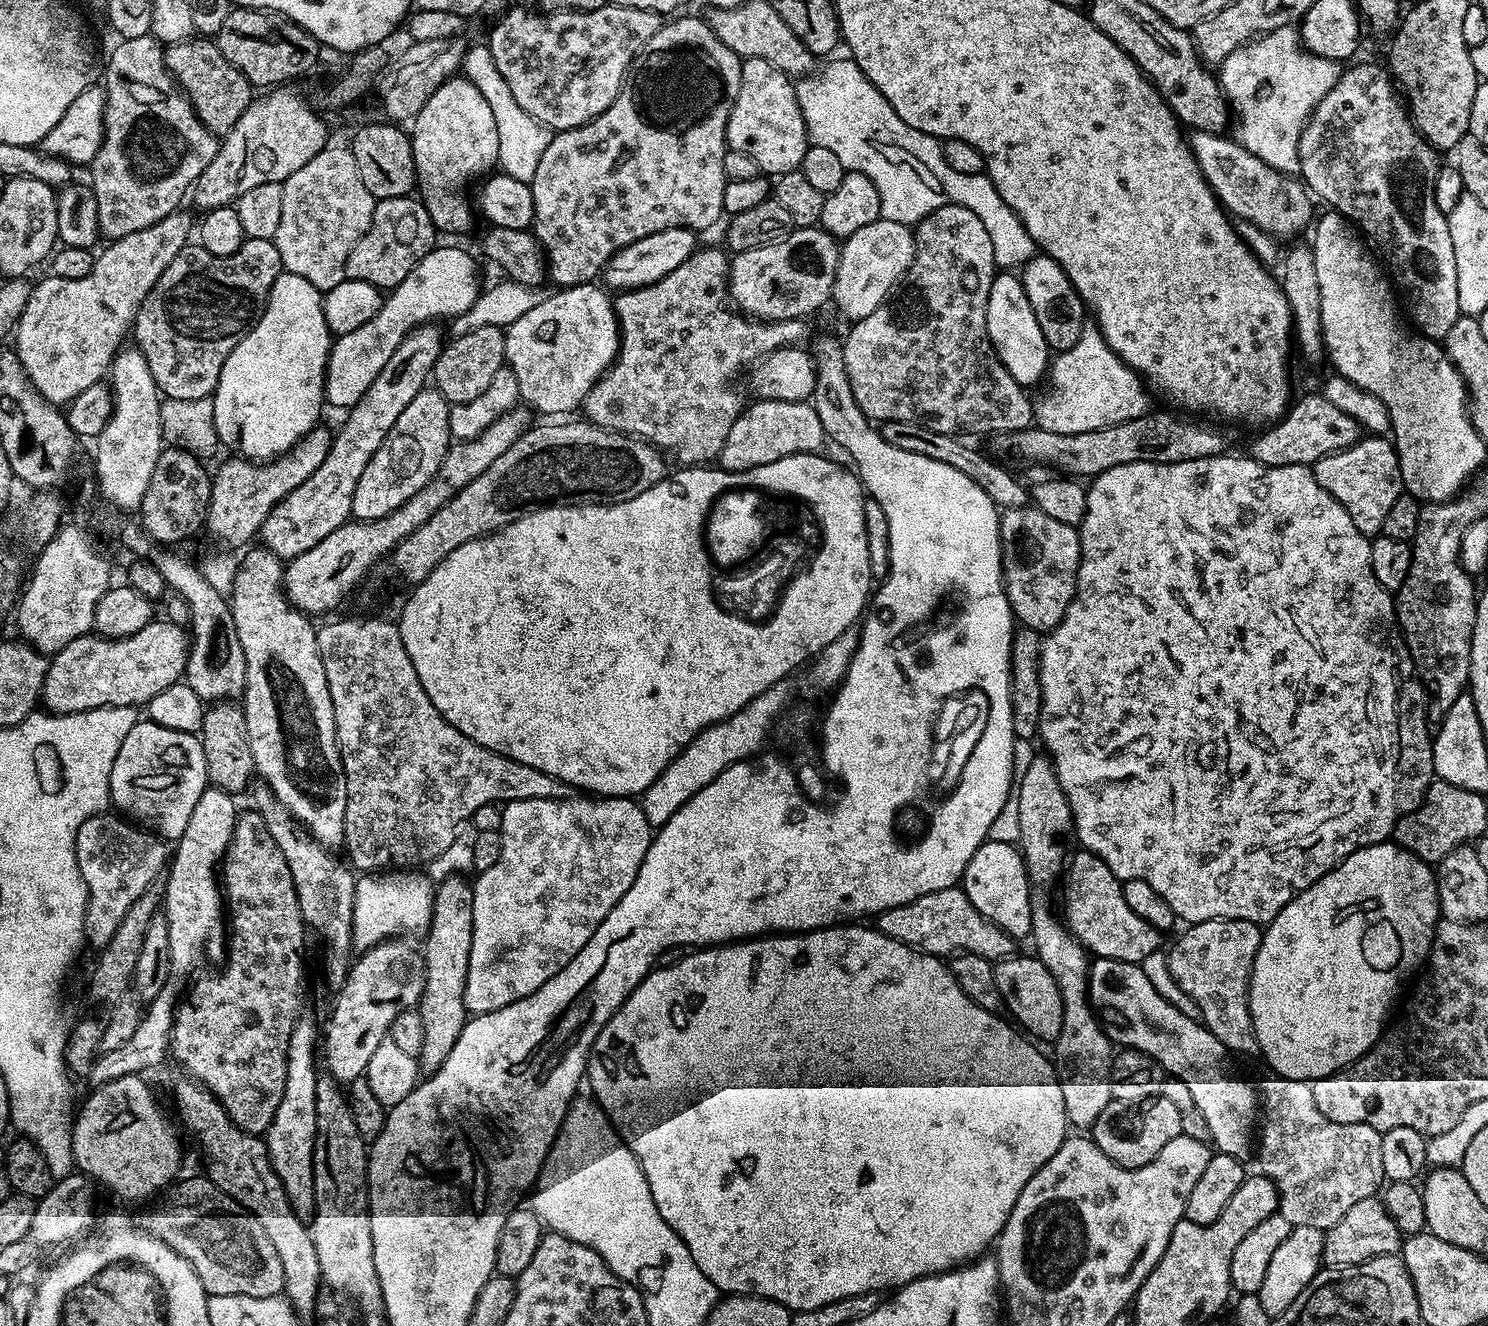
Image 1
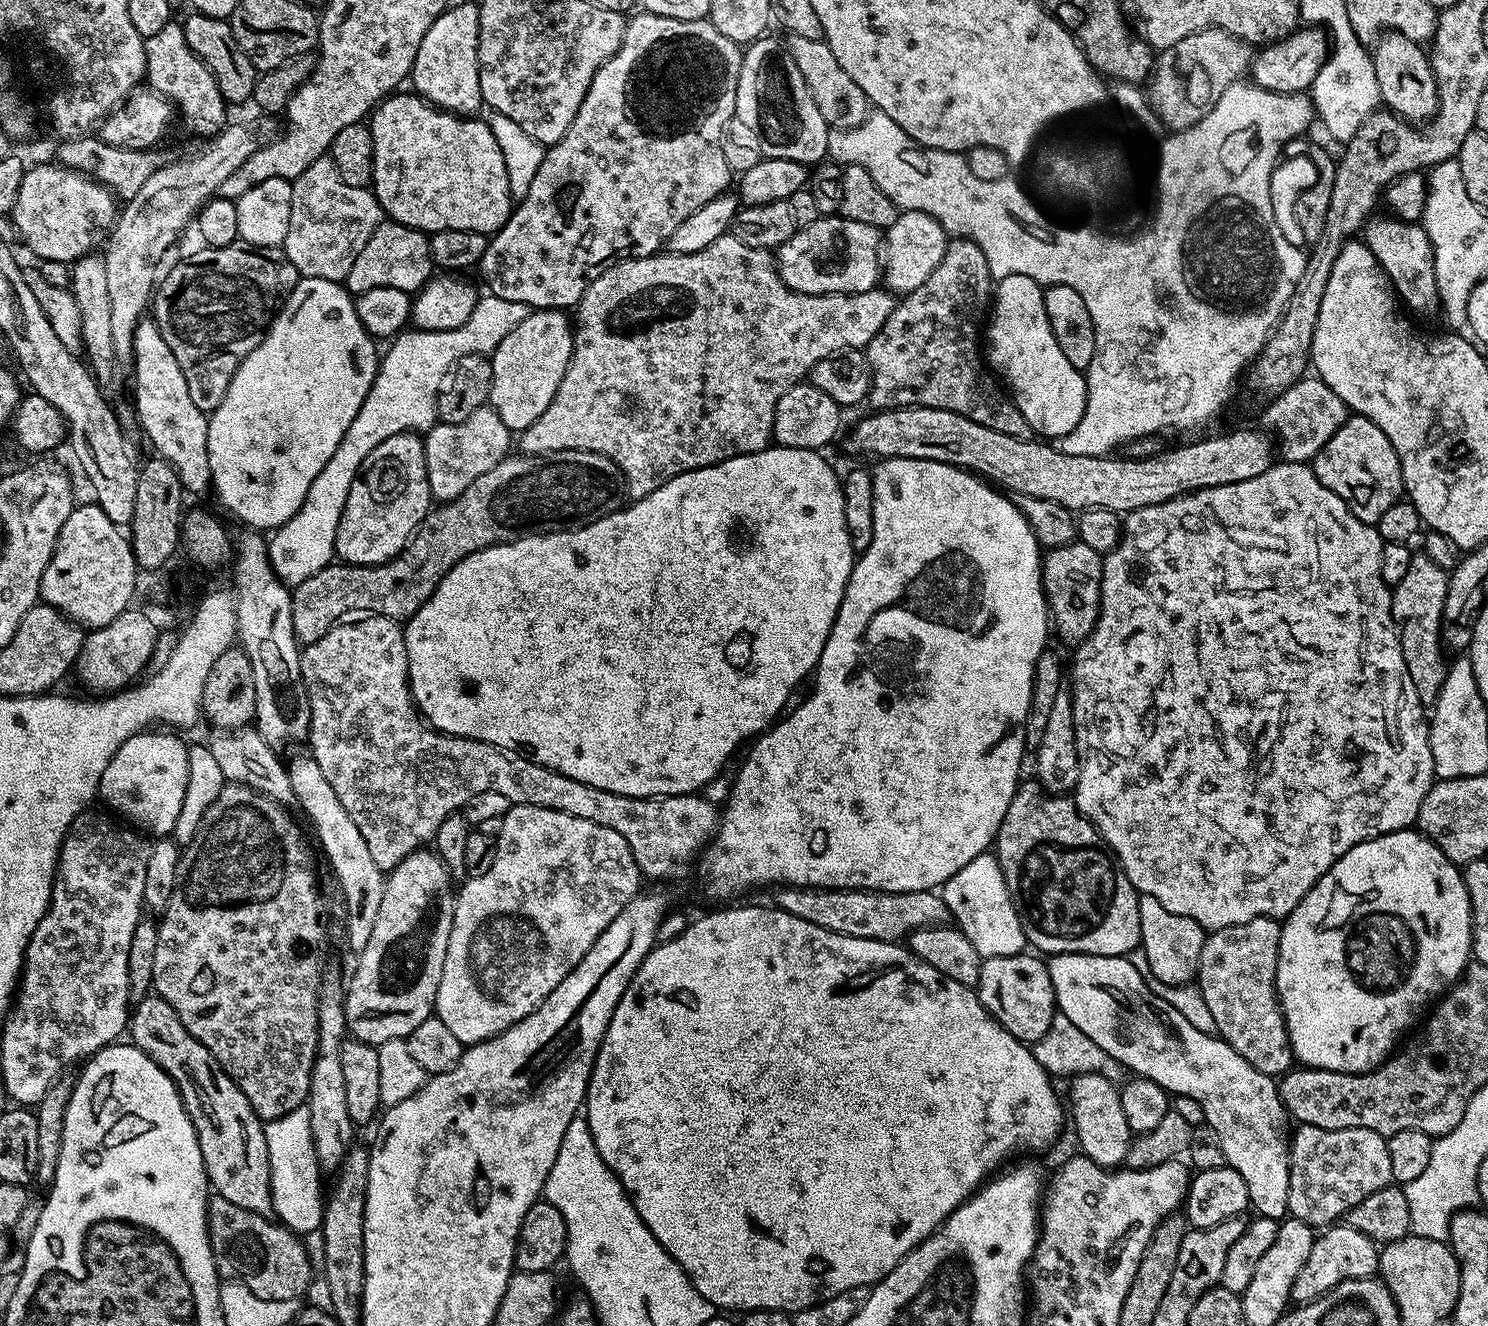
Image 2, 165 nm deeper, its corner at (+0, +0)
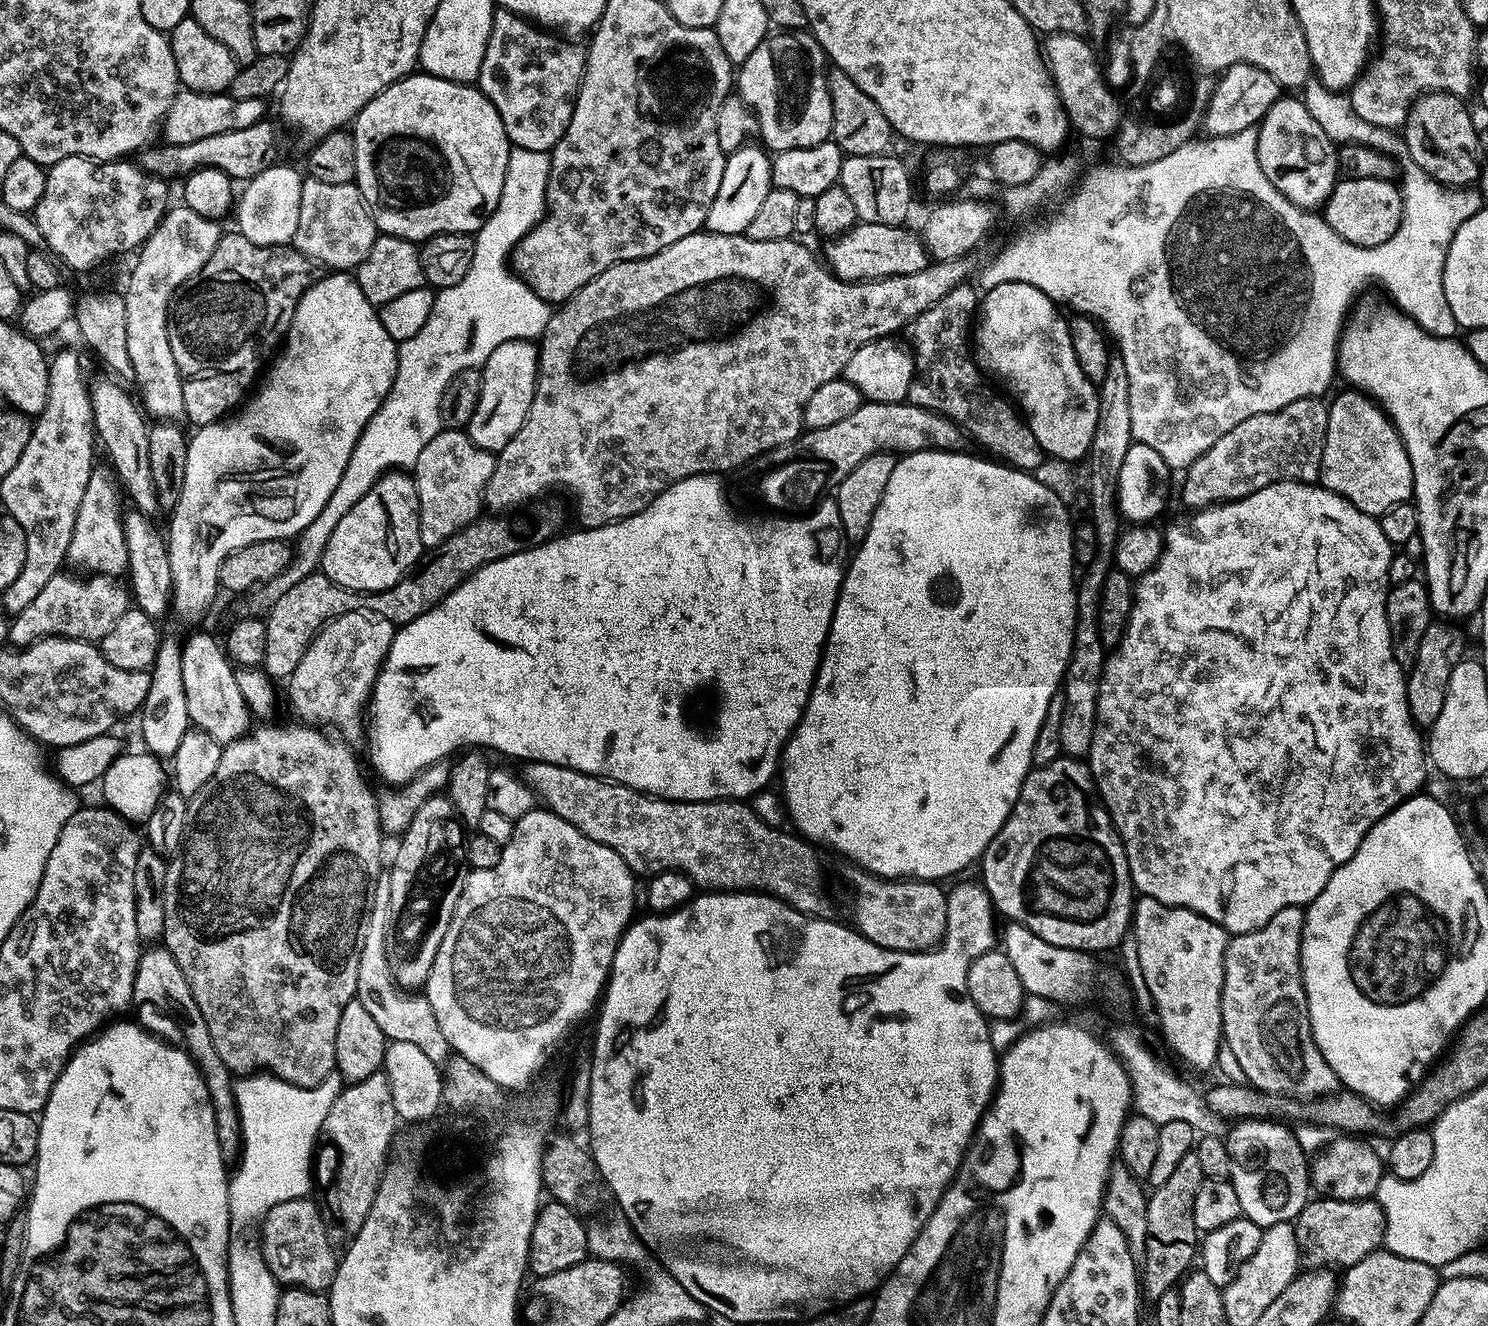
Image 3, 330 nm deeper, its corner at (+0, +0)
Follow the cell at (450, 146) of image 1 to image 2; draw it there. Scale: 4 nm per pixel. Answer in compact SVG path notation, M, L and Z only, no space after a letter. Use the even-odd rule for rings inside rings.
M475 3L456 4L445 8L443 14L426 30L422 46L414 58L411 87L415 95L424 97L429 104L455 112L458 116L471 117L482 108L482 86L480 85L480 63L476 47L480 33L480 10Z

